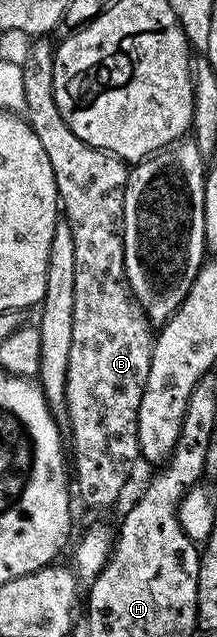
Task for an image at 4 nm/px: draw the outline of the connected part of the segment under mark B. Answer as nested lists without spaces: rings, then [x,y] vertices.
[[[38,38],[30,45],[30,59],[28,66],[23,67],[24,74],[24,119],[32,126],[36,138],[40,138],[40,146],[44,146],[44,154],[48,154],[48,162],[52,162],[52,174],[56,178],[58,187],[58,199],[61,211],[64,213],[64,222],[72,230],[72,242],[76,246],[76,302],[72,305],[72,350],[68,350],[68,374],[66,375],[66,413],[70,420],[71,436],[68,438],[74,442],[72,448],[72,472],[76,477],[76,496],[83,500],[90,508],[100,508],[104,504],[110,504],[126,488],[130,480],[130,471],[134,463],[139,463],[140,453],[138,451],[138,411],[140,410],[140,398],[144,398],[144,386],[148,382],[148,370],[152,362],[152,350],[154,349],[155,333],[152,331],[150,317],[138,307],[137,300],[130,295],[130,286],[126,283],[126,271],[124,270],[124,242],[122,241],[122,211],[124,210],[124,190],[126,189],[126,178],[128,175],[127,161],[111,152],[101,152],[98,148],[88,146],[60,118],[60,110],[56,106],[54,97],[54,50],[55,45],[49,44],[49,39]]]

